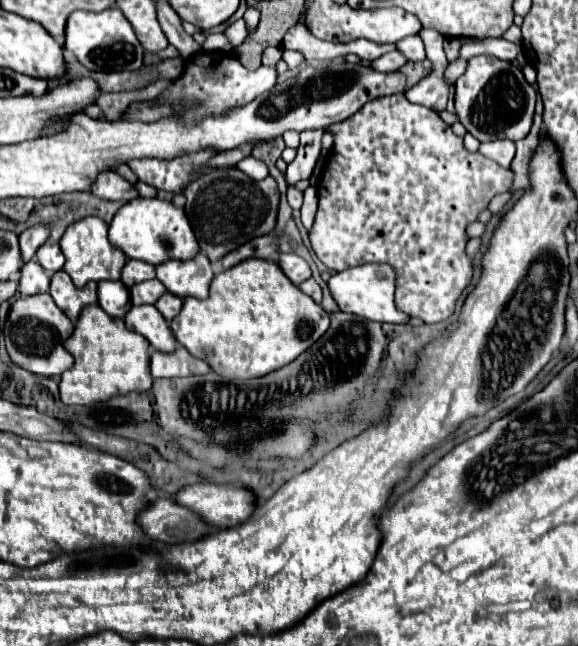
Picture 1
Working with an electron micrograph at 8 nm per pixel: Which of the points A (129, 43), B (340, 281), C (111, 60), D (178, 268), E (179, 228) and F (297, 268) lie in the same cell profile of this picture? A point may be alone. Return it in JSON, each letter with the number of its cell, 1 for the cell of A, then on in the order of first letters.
{"A":1,"B":2,"C":1,"D":3,"E":4,"F":5}

